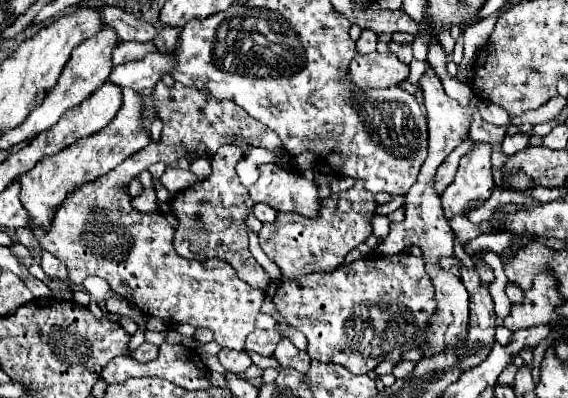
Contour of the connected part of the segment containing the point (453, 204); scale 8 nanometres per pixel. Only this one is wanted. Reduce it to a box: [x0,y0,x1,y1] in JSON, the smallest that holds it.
[441,142,495,220]

